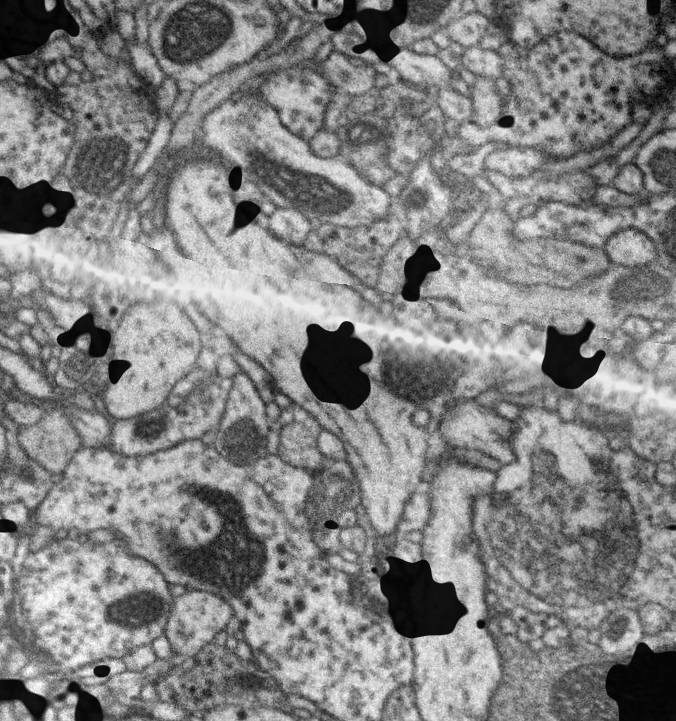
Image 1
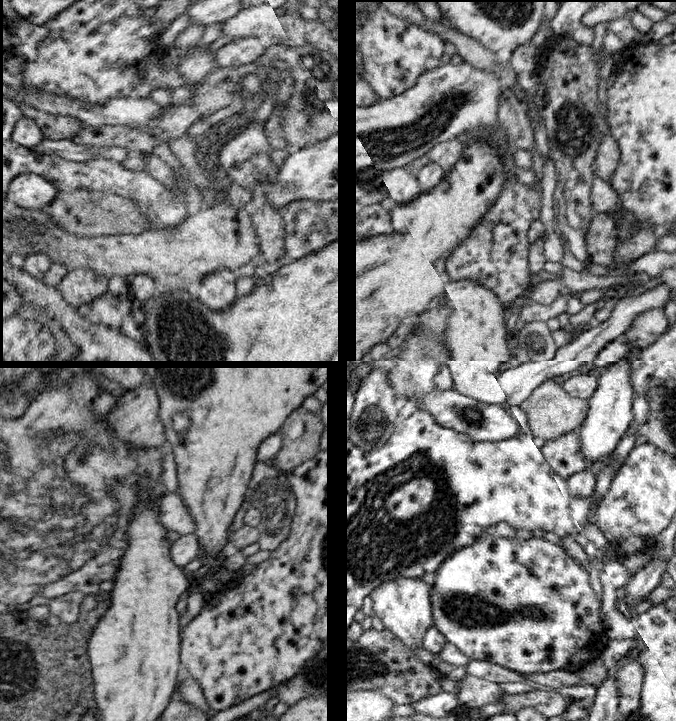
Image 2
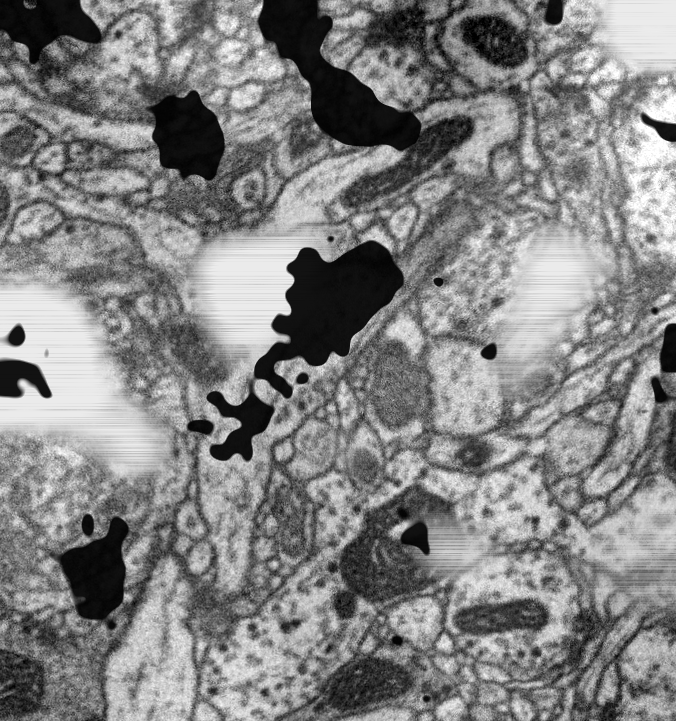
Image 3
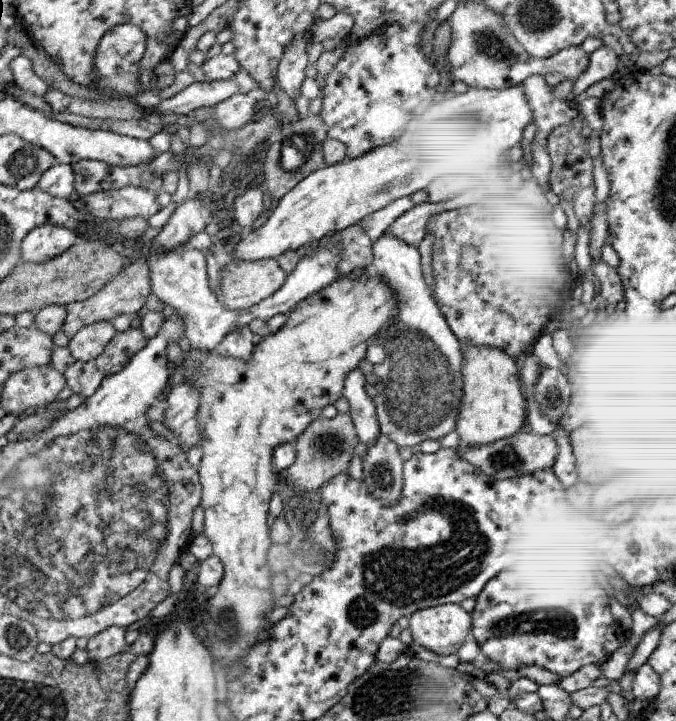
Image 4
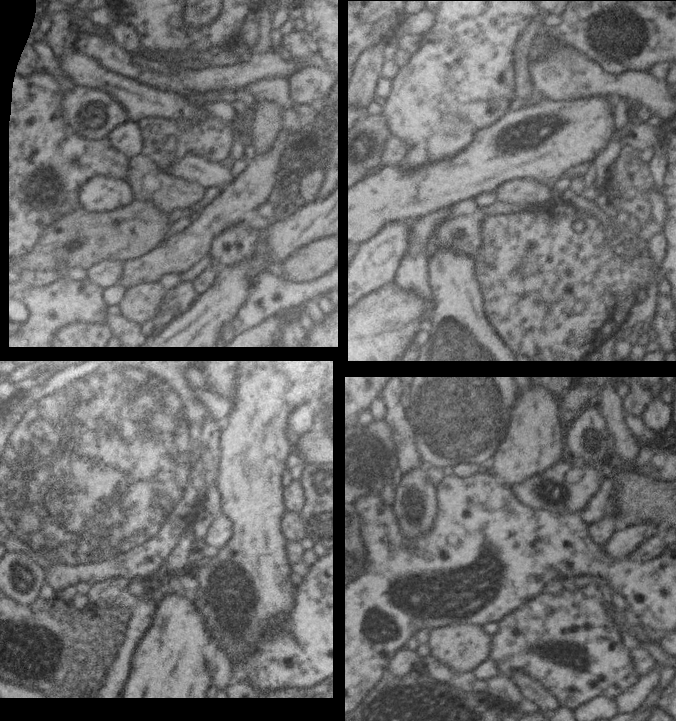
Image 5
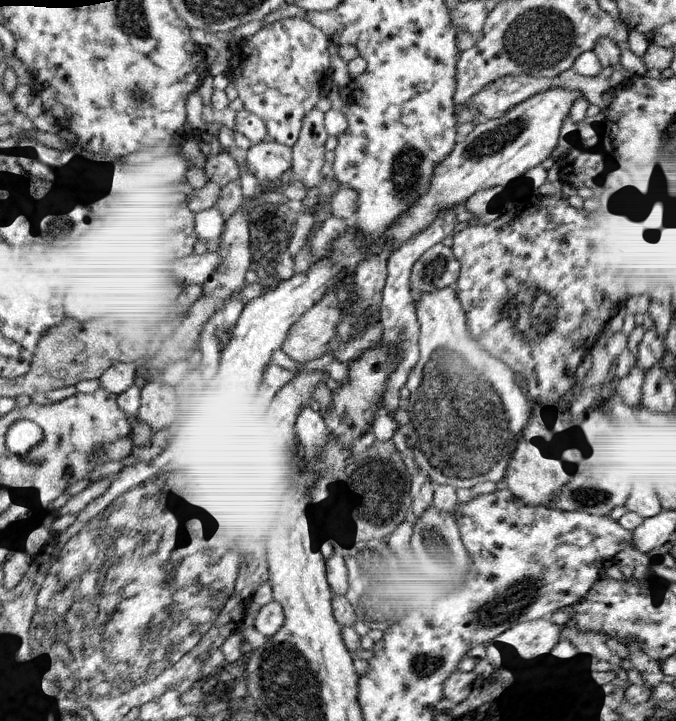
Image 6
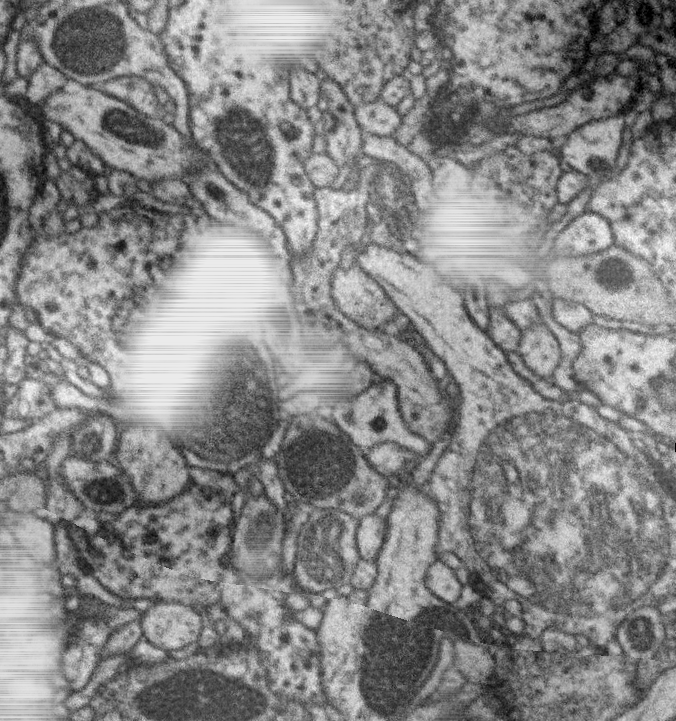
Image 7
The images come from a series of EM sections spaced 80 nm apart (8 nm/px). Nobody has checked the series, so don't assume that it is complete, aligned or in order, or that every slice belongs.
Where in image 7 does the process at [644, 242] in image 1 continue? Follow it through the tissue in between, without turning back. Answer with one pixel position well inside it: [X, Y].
[588, 234]

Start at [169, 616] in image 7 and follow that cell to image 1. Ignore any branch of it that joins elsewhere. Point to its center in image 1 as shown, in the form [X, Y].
[195, 617]

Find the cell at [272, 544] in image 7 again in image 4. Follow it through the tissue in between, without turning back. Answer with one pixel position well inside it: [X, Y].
[384, 467]

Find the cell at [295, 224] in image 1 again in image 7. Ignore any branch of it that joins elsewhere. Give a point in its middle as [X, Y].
[217, 401]

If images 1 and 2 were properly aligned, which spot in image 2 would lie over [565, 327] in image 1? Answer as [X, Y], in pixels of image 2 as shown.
[103, 274]

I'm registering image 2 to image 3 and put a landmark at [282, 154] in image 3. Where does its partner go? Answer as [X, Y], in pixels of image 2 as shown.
[286, 120]

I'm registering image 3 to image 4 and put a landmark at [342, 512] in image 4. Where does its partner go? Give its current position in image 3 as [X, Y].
[327, 509]

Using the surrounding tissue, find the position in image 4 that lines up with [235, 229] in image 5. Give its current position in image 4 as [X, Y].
[179, 261]

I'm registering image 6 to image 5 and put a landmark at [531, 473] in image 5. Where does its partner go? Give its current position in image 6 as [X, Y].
[548, 480]

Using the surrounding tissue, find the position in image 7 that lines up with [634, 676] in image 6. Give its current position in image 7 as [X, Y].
[85, 697]

